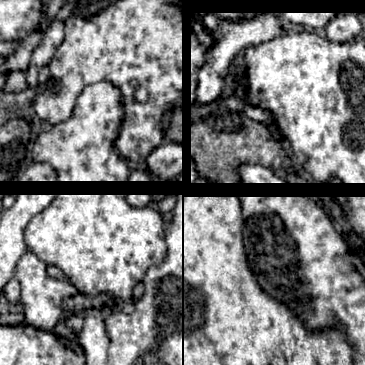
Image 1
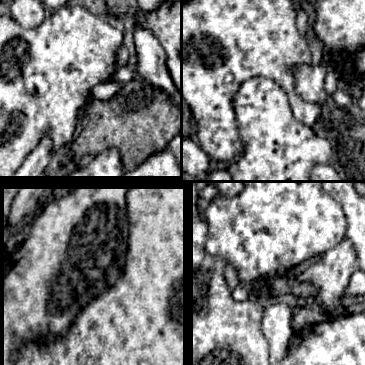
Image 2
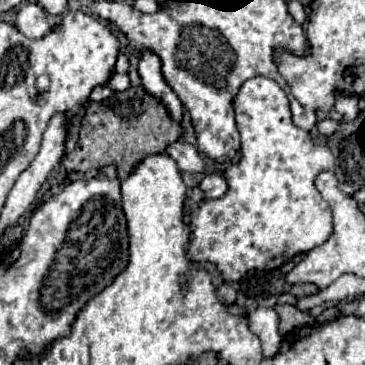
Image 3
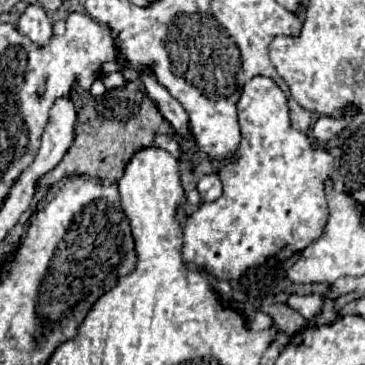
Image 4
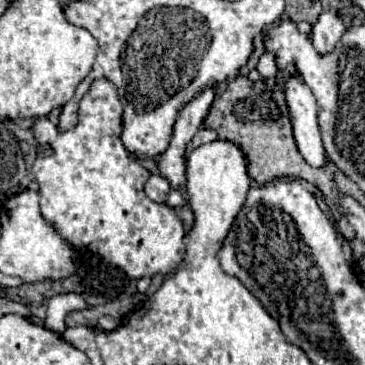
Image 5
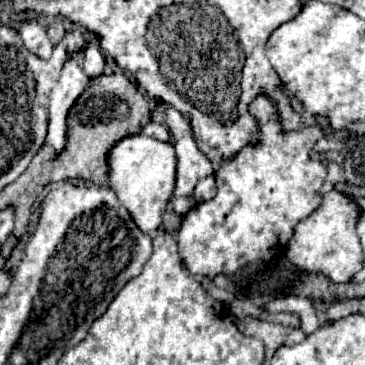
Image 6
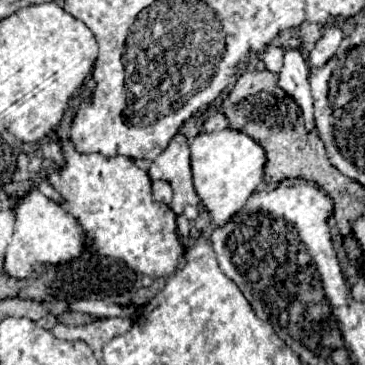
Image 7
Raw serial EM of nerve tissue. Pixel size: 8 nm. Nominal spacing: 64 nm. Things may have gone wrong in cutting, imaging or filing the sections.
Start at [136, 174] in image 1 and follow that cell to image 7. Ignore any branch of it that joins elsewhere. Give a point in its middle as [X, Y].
[162, 190]

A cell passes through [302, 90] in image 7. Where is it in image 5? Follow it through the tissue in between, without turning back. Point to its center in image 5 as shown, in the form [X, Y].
[300, 100]

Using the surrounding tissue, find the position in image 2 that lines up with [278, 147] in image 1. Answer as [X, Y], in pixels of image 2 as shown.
[91, 128]

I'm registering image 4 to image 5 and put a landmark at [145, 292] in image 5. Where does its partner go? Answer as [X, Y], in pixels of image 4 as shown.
[219, 292]

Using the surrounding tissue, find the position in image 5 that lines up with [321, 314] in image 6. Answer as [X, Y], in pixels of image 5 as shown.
[43, 314]

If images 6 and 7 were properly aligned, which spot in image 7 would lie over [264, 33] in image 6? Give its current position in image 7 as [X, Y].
[100, 33]

